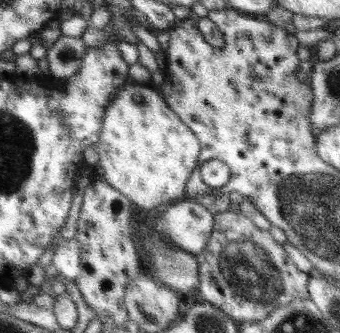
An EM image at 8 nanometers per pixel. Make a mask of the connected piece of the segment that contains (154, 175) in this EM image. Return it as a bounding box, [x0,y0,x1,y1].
[93,83,200,213]

